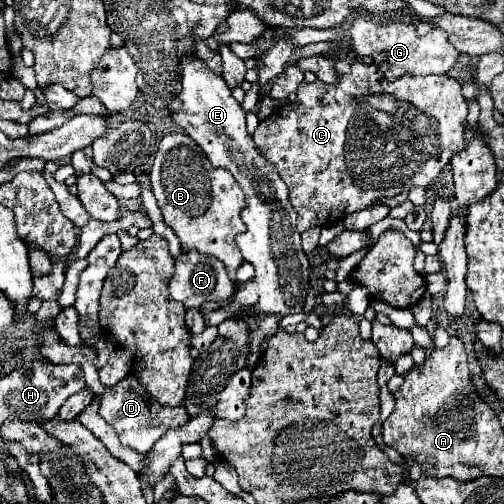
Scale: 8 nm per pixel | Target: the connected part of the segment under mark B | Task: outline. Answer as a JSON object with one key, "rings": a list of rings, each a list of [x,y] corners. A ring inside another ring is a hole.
{"rings":[[[168,133],[156,151],[156,159],[150,173],[152,193],[164,215],[164,223],[174,229],[180,239],[182,251],[198,251],[220,259],[226,265],[230,281],[238,285],[236,271],[244,263],[242,253],[236,247],[236,235],[244,231],[240,209],[244,207],[244,193],[226,173],[226,169],[214,169],[204,151],[194,145],[186,133]]]}

